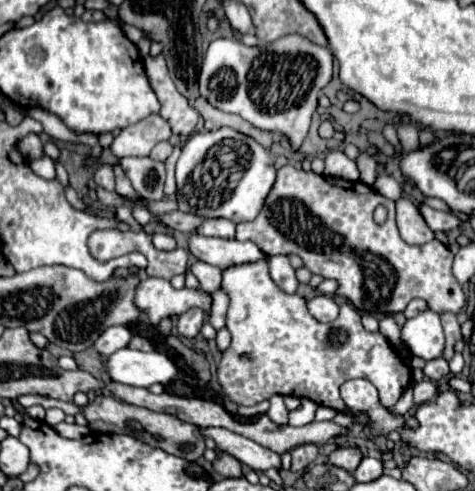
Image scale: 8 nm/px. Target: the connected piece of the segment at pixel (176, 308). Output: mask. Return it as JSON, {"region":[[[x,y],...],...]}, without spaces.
{"region":[[[145,279],[137,285],[135,305],[145,313],[151,325],[171,315],[183,315],[185,311],[199,307],[205,313],[211,311],[211,293],[203,289],[173,289],[165,279]]]}

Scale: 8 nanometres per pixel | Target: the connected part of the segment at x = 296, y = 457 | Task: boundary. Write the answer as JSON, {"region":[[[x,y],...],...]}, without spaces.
{"region":[[[299,445],[291,451],[291,455],[293,455],[291,469],[293,471],[303,471],[317,459],[319,453],[317,453],[317,445]]]}

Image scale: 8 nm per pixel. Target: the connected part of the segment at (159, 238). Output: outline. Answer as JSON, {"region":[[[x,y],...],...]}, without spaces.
{"region":[[[151,233],[151,241],[161,251],[173,251],[177,247],[175,239],[171,235],[167,235],[167,233]]]}

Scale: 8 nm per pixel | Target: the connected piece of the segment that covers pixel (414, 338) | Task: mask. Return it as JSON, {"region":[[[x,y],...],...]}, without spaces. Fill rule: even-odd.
{"region":[[[427,309],[401,327],[401,339],[407,345],[409,353],[421,357],[423,361],[437,359],[443,353],[445,335],[441,327],[439,313]]]}

